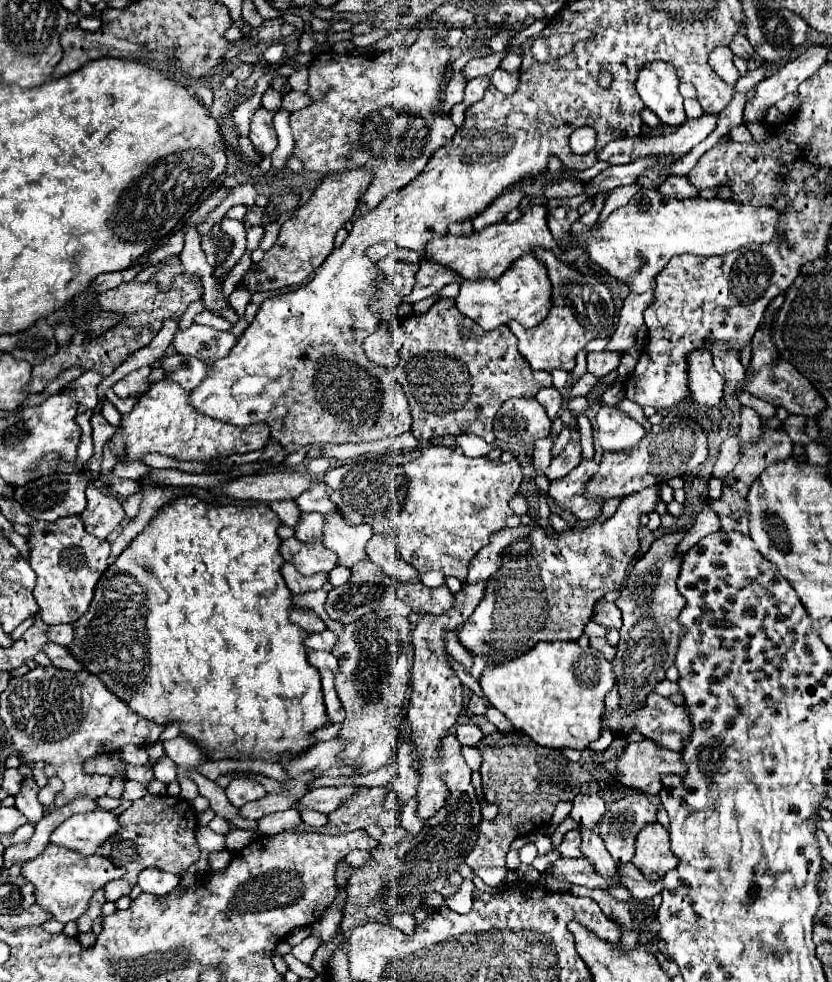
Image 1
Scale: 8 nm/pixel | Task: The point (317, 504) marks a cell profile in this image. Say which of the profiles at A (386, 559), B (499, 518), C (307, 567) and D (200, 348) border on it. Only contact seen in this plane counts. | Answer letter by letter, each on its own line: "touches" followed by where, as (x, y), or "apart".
A: apart
B: touches (331, 491)
C: apart
D: apart

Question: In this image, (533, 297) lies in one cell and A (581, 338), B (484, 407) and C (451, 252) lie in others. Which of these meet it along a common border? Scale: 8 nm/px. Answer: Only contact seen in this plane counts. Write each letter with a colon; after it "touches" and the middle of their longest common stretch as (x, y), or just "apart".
A: touches (550, 296)
B: touches (473, 321)
C: touches (499, 275)

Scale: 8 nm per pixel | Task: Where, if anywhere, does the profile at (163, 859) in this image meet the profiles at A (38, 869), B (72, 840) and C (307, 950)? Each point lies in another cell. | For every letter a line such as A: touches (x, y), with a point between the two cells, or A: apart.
A: touches (114, 865)
B: touches (111, 835)
C: apart

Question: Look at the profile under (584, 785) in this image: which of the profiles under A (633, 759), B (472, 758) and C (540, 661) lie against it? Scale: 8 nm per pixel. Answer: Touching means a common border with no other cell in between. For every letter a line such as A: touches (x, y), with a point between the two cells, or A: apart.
A: apart
B: touches (481, 757)
C: touches (535, 741)

